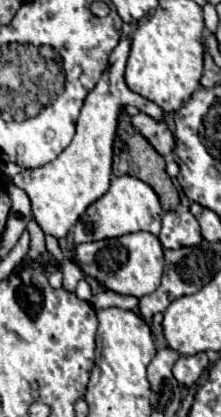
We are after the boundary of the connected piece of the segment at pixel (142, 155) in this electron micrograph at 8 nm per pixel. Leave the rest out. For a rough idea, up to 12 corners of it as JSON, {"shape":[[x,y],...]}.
{"shape":[[119,117],[113,173],[133,175],[159,195],[165,211],[179,193],[165,159]]}

